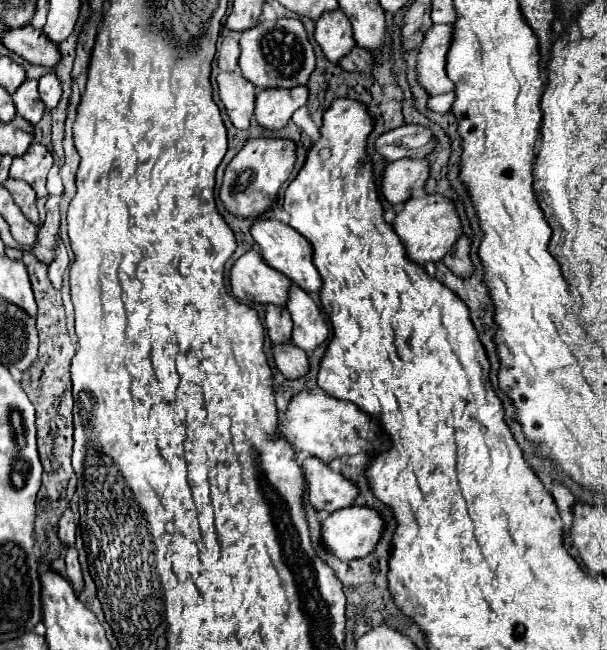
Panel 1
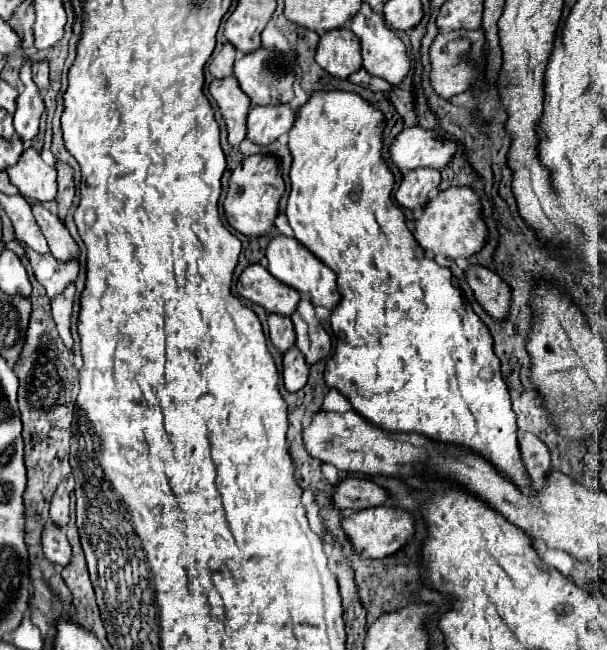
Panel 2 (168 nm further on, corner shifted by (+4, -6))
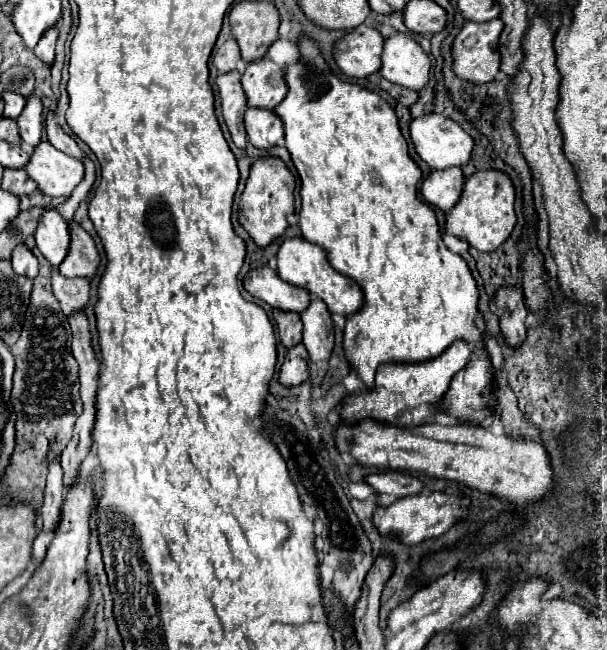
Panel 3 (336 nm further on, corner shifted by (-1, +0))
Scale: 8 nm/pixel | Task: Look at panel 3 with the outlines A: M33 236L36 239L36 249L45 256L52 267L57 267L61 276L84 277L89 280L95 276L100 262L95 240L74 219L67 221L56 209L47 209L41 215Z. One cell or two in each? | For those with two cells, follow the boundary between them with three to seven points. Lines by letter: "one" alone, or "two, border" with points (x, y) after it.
A: two, border (68, 221), (70, 241), (66, 255), (58, 267)

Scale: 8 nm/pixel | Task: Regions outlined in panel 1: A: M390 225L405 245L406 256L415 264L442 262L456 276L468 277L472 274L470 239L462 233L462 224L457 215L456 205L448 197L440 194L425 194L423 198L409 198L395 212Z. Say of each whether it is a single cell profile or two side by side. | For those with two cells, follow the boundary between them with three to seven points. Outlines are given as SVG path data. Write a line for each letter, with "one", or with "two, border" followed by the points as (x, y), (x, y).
A: two, border (461, 232), (443, 256), (442, 261)

